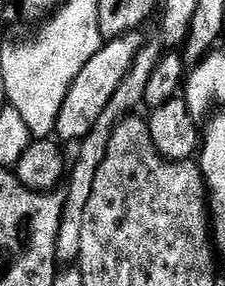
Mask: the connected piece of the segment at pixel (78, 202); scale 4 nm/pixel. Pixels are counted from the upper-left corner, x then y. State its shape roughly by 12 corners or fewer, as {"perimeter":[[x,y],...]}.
{"perimeter":[[145,41],[106,112],[80,139],[61,231],[79,251],[84,209],[114,128],[144,106],[162,55]]}

